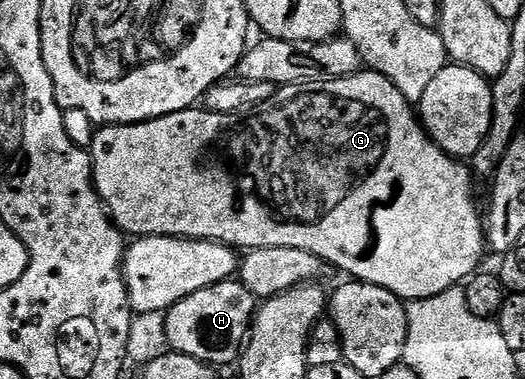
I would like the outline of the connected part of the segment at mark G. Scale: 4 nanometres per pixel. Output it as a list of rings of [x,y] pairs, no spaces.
[[[362,70],[353,76],[347,78],[339,78],[331,82],[311,82],[310,84],[286,84],[278,87],[277,93],[271,98],[267,98],[262,104],[256,104],[250,108],[244,108],[238,112],[207,112],[204,107],[194,106],[176,112],[175,114],[167,114],[160,116],[154,120],[144,120],[138,124],[110,124],[101,126],[93,133],[93,146],[91,149],[93,158],[93,187],[101,196],[101,203],[109,209],[109,215],[113,217],[113,223],[121,229],[122,233],[128,234],[133,238],[142,236],[180,236],[183,240],[214,240],[220,244],[228,244],[234,250],[248,250],[251,248],[290,248],[291,250],[307,250],[307,254],[315,254],[326,265],[338,268],[341,272],[346,272],[346,277],[352,278],[354,281],[363,284],[374,284],[380,288],[391,290],[391,294],[395,294],[401,301],[408,302],[411,300],[422,300],[423,298],[431,298],[435,294],[443,294],[449,288],[458,287],[462,282],[468,281],[469,277],[474,275],[482,267],[481,259],[487,253],[487,245],[485,243],[485,225],[483,223],[483,208],[477,205],[477,194],[473,190],[473,180],[475,176],[468,167],[465,168],[460,159],[449,156],[438,144],[434,144],[429,138],[429,133],[425,131],[418,113],[415,111],[414,105],[407,102],[407,98],[403,98],[400,90],[383,74],[372,70]]]

